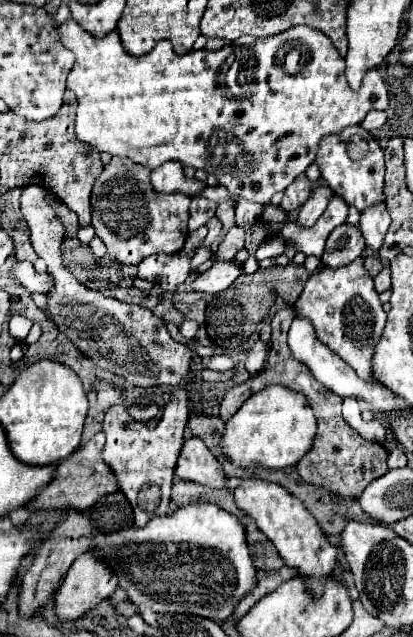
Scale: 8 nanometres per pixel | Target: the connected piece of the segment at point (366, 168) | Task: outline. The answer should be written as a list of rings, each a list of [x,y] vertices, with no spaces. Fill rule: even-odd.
[[[360,125],[346,127],[340,133],[322,137],[316,165],[320,167],[322,179],[328,183],[328,187],[334,193],[340,193],[340,197],[358,211],[364,211],[364,207],[370,207],[372,203],[384,201],[384,155],[378,141]]]

